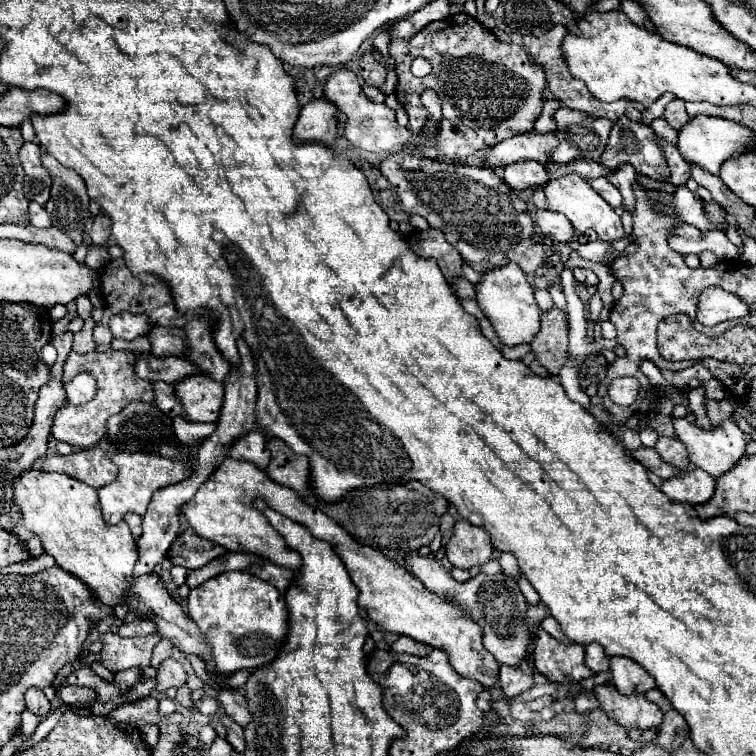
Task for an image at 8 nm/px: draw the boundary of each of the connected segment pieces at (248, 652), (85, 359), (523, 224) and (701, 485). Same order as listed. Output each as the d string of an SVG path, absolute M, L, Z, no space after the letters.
M224 572L190 590L188 616L204 634L212 648L212 660L220 674L234 674L244 668L256 668L276 658L284 644L288 628L288 612L284 598L272 584L252 576L250 572Z
M72 352L64 364L64 380L72 380L76 374L94 370L94 378L97 382L96 396L88 404L72 405L68 404L60 408L54 417L52 426L52 436L56 440L64 440L72 446L88 448L99 442L106 430L106 420L112 414L118 414L130 400L142 400L142 402L152 402L152 382L140 380L134 370L132 370L132 360L134 356L130 352L90 352L90 354L76 354Z
M408 152L390 154L378 168L398 194L402 210L408 216L424 216L432 228L444 232L446 240L476 272L516 262L526 274L534 274L552 254L552 248L536 236L528 204L492 168L430 160Z
M694 468L682 476L664 480L662 492L674 502L690 502L692 506L704 504L714 494L714 478L708 472Z

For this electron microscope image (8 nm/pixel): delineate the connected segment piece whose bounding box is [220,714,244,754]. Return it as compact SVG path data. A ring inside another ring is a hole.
M222 714L220 716L220 722L226 726L226 740L242 754L244 752L244 736L242 736L242 728L230 718L230 716L226 716L226 714Z

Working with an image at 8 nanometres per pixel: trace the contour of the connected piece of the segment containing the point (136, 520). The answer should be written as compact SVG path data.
M126 514L124 516L124 522L130 526L134 538L138 538L142 534L142 518L138 514Z

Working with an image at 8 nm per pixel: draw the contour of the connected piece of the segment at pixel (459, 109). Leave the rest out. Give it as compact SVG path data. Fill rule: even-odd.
M456 14L452 20L438 20L424 26L408 40L392 38L388 52L396 60L396 98L410 118L406 128L412 134L418 136L424 124L428 124L428 112L420 100L422 92L432 88L442 100L442 124L436 136L430 136L422 146L414 146L416 154L422 154L424 148L438 148L440 158L464 160L476 150L530 132L542 112L542 92L546 86L544 70L530 62L522 46L498 40L494 32L472 16ZM414 58L426 58L432 64L432 72L426 78L416 78L410 72Z

